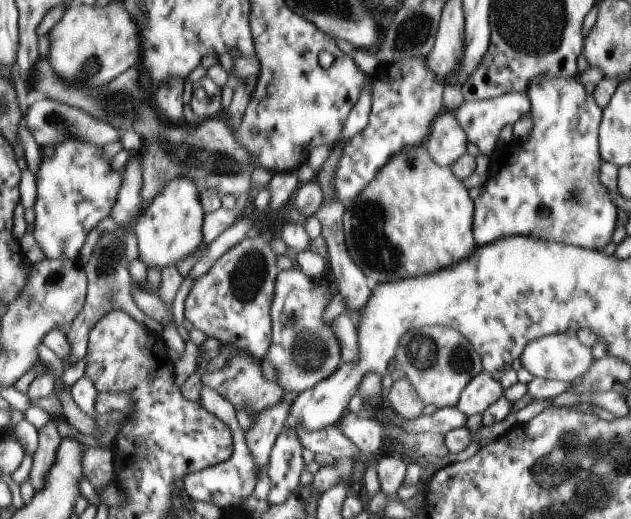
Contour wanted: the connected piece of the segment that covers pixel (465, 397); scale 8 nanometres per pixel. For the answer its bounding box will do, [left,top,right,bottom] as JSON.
[458,371,503,416]

